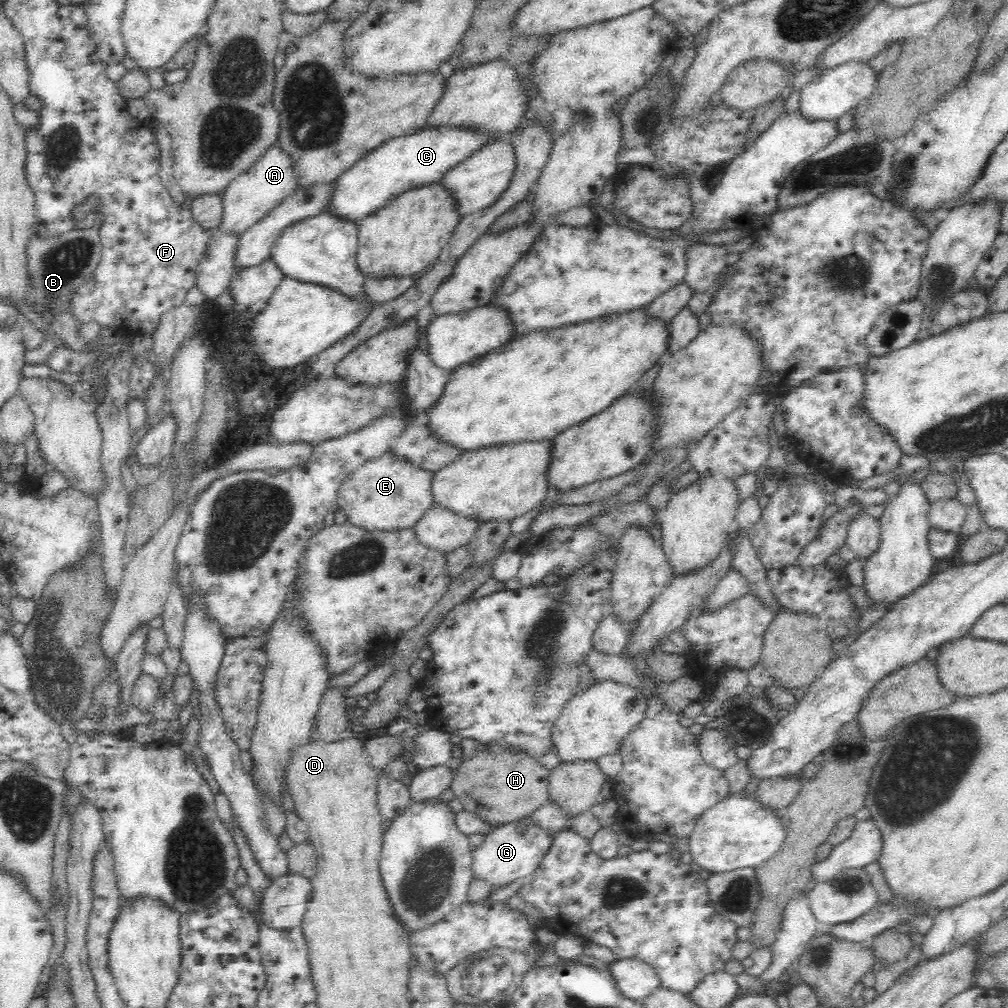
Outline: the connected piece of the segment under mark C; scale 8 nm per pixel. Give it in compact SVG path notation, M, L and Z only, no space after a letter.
M426 125L409 135L395 136L371 150L358 160L350 170L344 172L338 181L338 188L330 206L324 211L338 213L347 220L357 220L372 214L384 206L396 193L404 192L412 185L440 181L446 172L468 160L486 146L499 138L505 139L507 133L494 129L484 129L478 125Z

